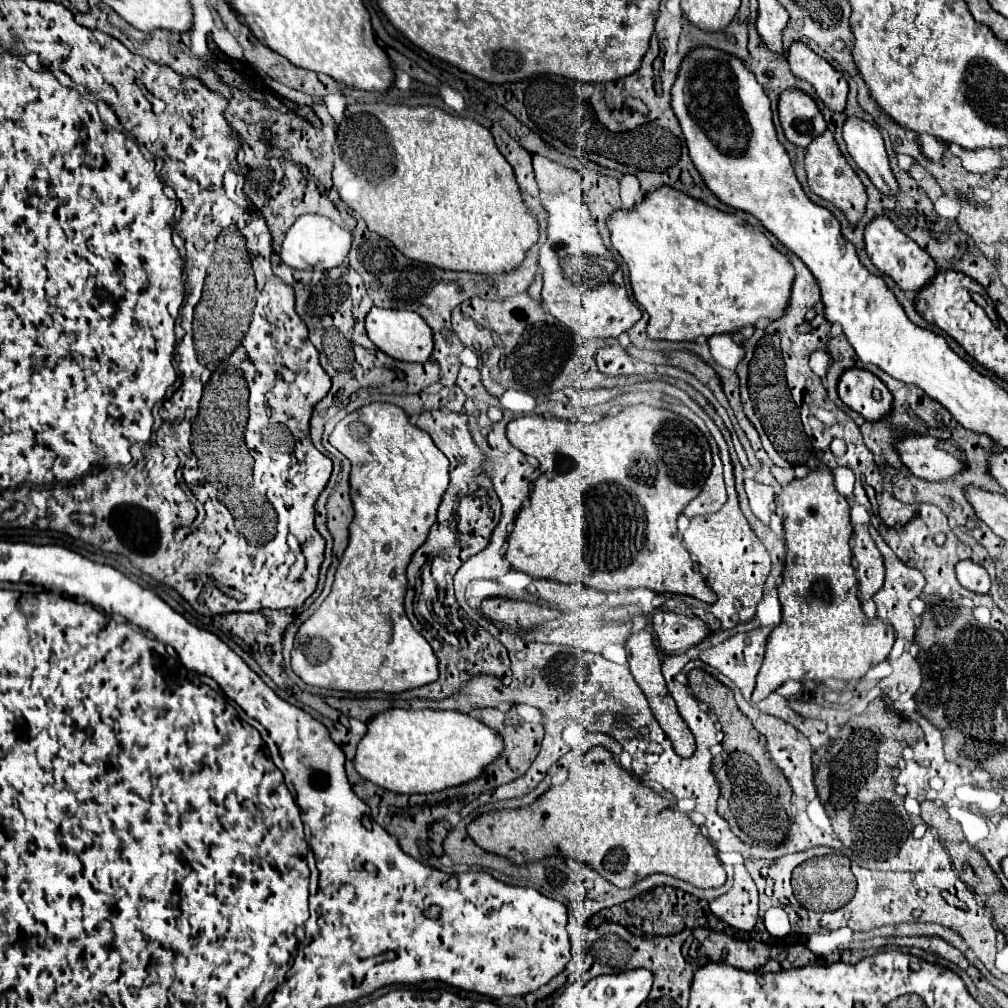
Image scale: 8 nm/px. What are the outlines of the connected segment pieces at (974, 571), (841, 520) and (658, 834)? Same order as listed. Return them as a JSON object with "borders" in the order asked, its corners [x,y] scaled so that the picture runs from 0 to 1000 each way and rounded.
{"borders":[[[[955,556],[949,560],[947,563],[949,567],[949,575],[953,577],[955,583],[963,585],[963,587],[971,587],[971,589],[979,589],[981,587],[981,569],[973,560],[967,560],[963,556]]],[[[811,464],[799,474],[789,474],[769,492],[769,498],[769,508],[777,514],[781,540],[777,579],[771,583],[777,613],[761,635],[747,698],[781,675],[852,675],[864,661],[882,651],[888,637],[884,621],[860,613],[854,605],[842,546],[846,530],[842,498],[828,486],[824,466]]],[[[590,740],[578,752],[570,754],[564,762],[563,774],[555,780],[547,780],[529,798],[477,808],[465,817],[463,825],[473,839],[501,849],[511,857],[523,857],[525,853],[535,853],[541,849],[572,851],[586,857],[600,873],[614,881],[622,881],[624,877],[630,877],[638,869],[650,865],[676,871],[691,881],[715,881],[719,877],[719,863],[711,851],[711,843],[695,827],[693,819],[682,808],[674,806],[666,794],[658,792],[618,764],[610,756],[610,750],[598,740]]]]}

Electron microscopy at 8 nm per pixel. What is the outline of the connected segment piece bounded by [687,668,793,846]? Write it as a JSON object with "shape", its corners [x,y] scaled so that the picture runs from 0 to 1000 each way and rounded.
{"shape":[[[686,665],[682,669],[684,683],[691,694],[699,696],[713,712],[717,724],[717,746],[707,752],[707,768],[715,778],[715,790],[711,796],[711,806],[723,815],[727,827],[747,835],[775,837],[783,821],[783,802],[785,802],[785,782],[779,774],[775,762],[771,762],[759,750],[759,732],[747,722],[745,714],[737,710],[731,702],[727,685],[715,679],[711,673],[699,665]]]}

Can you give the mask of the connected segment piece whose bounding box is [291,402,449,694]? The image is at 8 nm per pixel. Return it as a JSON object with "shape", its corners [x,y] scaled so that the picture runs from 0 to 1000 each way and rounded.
{"shape":[[[370,399],[370,401],[364,401],[348,411],[344,411],[328,429],[326,433],[326,438],[328,442],[332,442],[338,450],[342,450],[346,456],[348,456],[348,474],[346,474],[346,480],[348,480],[348,496],[350,496],[350,504],[352,504],[352,512],[350,512],[350,518],[346,522],[346,542],[334,562],[334,567],[332,567],[332,577],[330,577],[330,583],[328,583],[328,589],[320,595],[320,599],[316,601],[316,605],[313,605],[305,617],[299,619],[299,623],[295,625],[295,631],[293,631],[293,643],[289,647],[289,653],[291,653],[291,667],[303,677],[303,679],[309,679],[309,681],[316,681],[316,683],[324,683],[324,685],[338,685],[338,687],[400,687],[400,685],[406,685],[406,683],[414,683],[414,681],[420,681],[420,679],[426,679],[430,675],[434,675],[436,667],[434,667],[434,653],[428,645],[428,641],[424,639],[424,635],[412,627],[412,623],[408,621],[406,613],[402,611],[402,605],[400,605],[400,593],[402,593],[402,583],[404,583],[404,573],[402,573],[402,565],[404,565],[404,560],[410,552],[410,548],[422,538],[424,534],[424,528],[428,524],[428,520],[432,518],[432,510],[434,510],[434,502],[445,482],[445,456],[443,452],[430,440],[428,433],[424,429],[420,429],[418,425],[414,425],[412,421],[406,419],[406,413],[396,405],[396,403],[390,403],[390,401],[382,401],[382,399]]]}

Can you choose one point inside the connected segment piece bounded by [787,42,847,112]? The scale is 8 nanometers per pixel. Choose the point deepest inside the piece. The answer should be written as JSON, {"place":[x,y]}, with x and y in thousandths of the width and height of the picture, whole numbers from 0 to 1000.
{"place":[824,86]}

